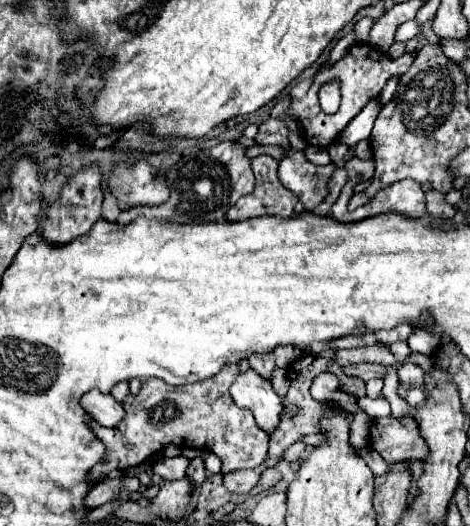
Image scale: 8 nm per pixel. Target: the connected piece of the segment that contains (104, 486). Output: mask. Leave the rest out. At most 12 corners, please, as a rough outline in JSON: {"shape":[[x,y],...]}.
{"shape":[[137,477],[103,479],[85,497],[85,509],[113,501],[115,493],[137,491]]}

